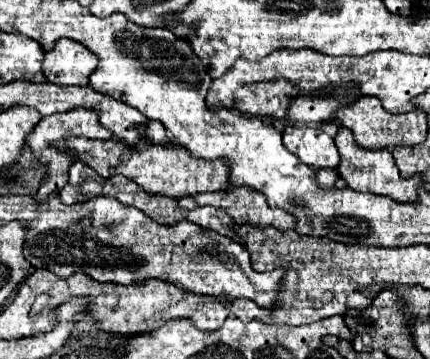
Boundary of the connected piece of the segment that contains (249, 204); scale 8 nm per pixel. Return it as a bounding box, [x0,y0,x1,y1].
[179,185,297,229]

